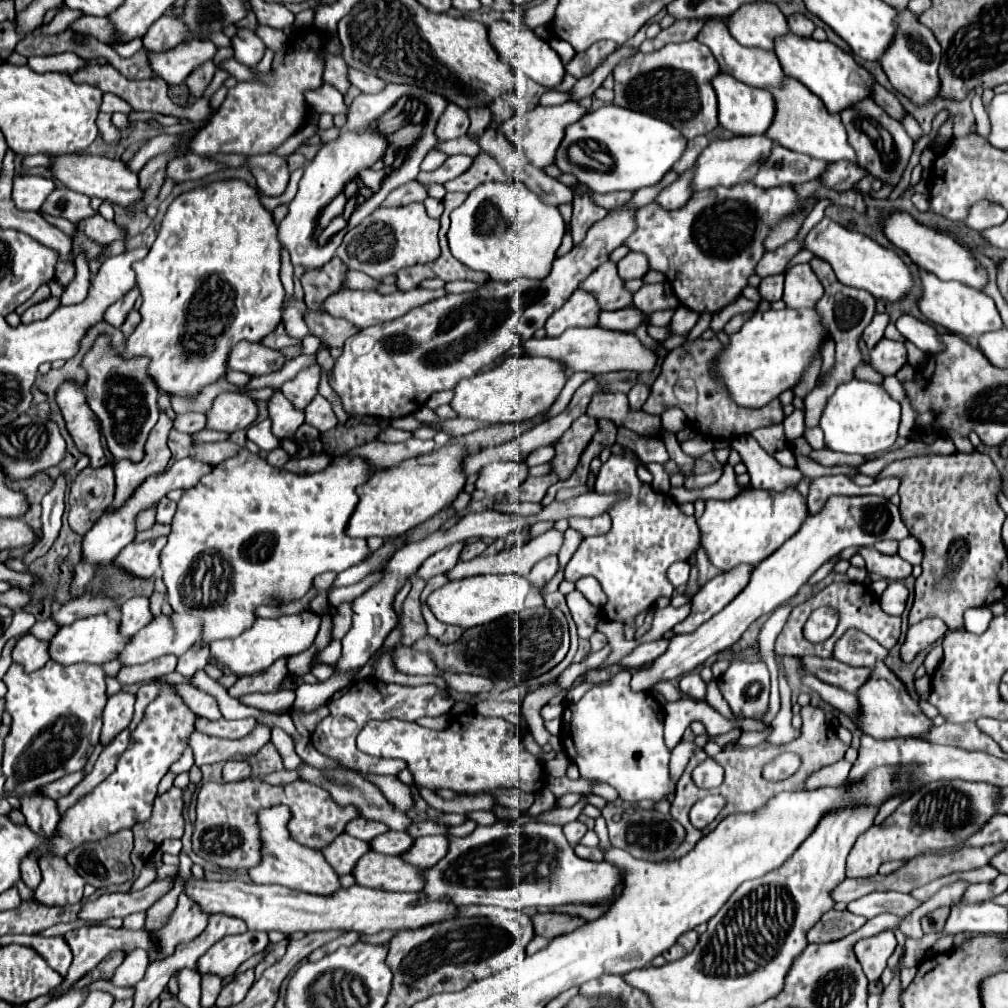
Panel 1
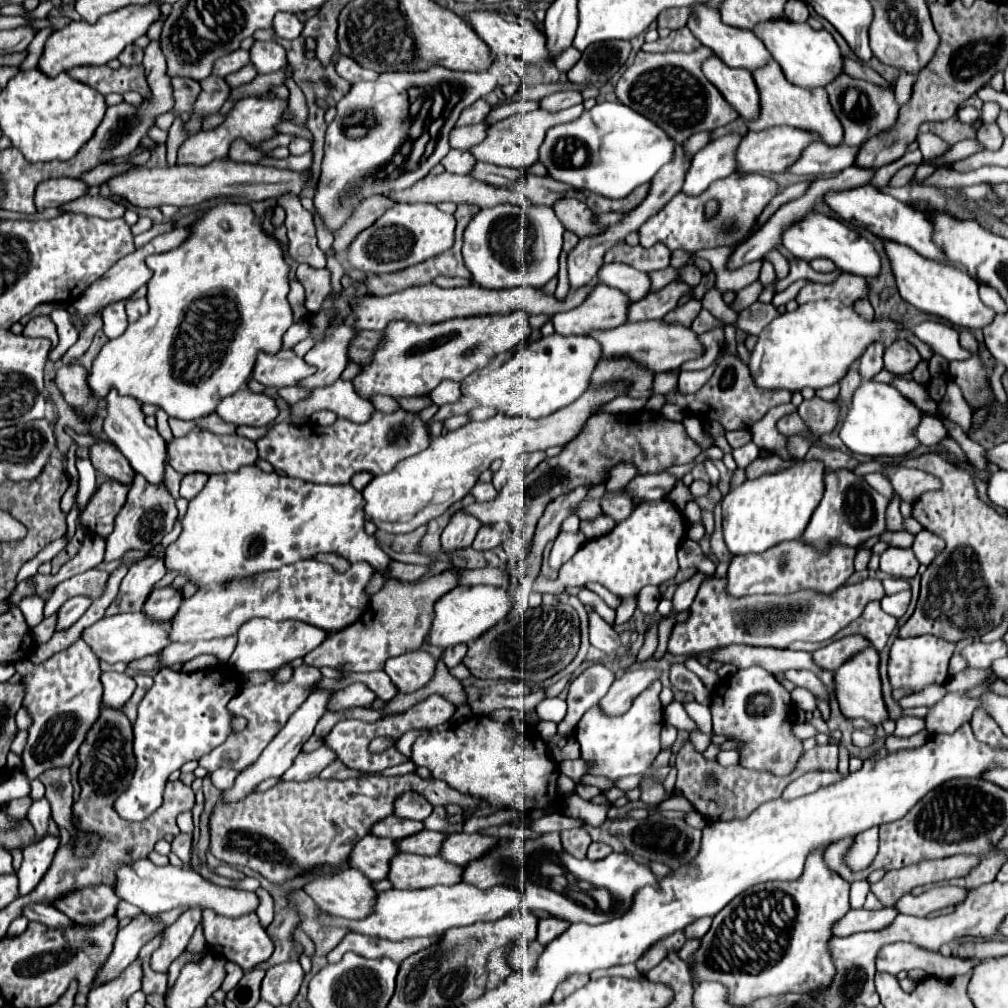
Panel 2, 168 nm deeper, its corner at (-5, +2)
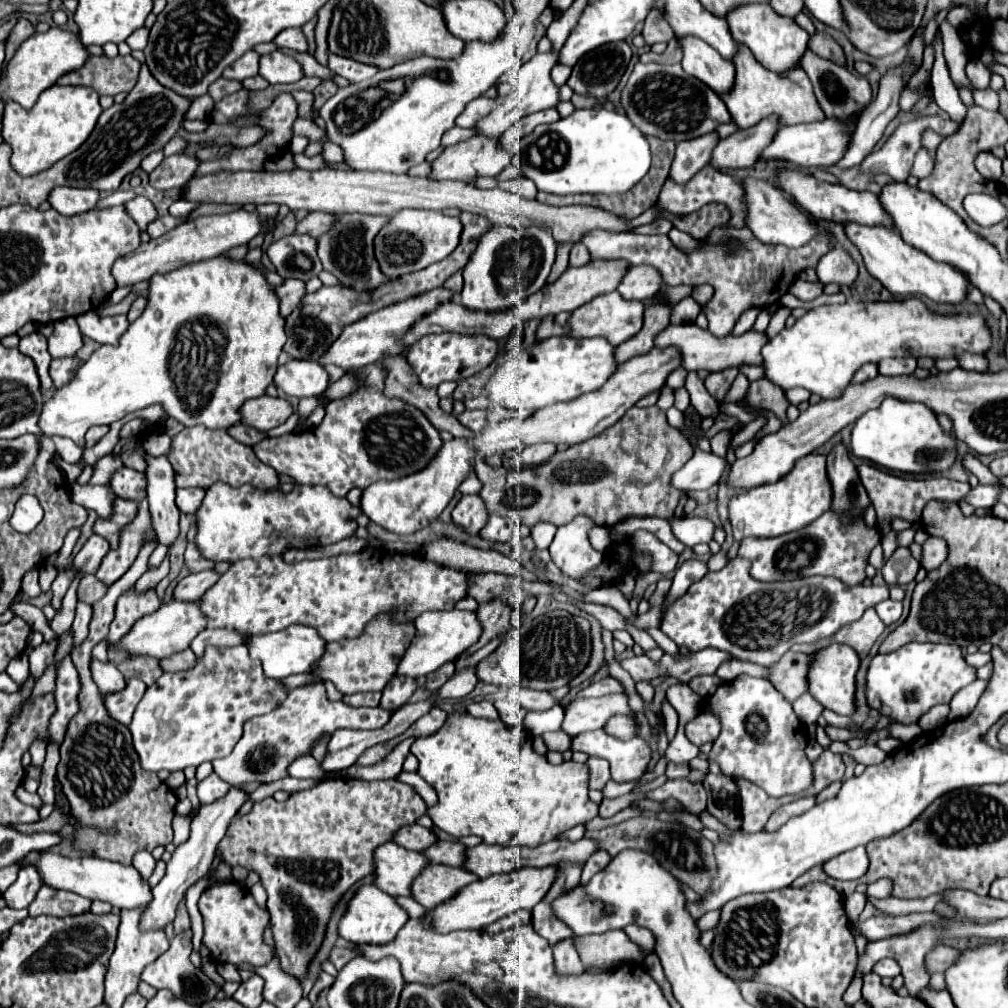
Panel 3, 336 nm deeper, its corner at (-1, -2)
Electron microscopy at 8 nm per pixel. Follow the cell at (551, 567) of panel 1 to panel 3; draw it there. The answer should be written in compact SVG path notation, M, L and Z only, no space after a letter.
M576 515L570 523L560 525L548 551L562 573L580 581L588 571L598 569L604 555L590 543L590 529L596 523L586 515Z

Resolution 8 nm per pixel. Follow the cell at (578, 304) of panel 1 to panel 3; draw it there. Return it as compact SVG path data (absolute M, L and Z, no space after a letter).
M612 291L578 307L568 321L568 327L572 337L606 337L614 347L618 347L620 343L634 337L642 329L642 323L644 323L644 303L626 301L618 291Z

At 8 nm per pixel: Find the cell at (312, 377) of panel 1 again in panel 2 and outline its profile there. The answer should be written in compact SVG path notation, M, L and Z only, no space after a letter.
M340 325L336 327L336 331L318 341L306 355L304 361L312 367L316 367L316 373L302 379L298 383L298 387L304 389L316 389L316 387L328 387L332 385L336 379L340 379L342 371L346 369L348 363L348 341L354 337L354 329Z

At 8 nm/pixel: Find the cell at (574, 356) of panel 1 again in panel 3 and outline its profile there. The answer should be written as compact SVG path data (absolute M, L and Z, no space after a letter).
M684 323L684 325L670 325L662 333L656 335L656 347L678 347L682 353L682 367L688 371L722 371L728 367L742 367L742 365L762 365L762 355L760 349L768 343L766 333L760 331L746 331L738 337L726 335L726 337L714 337L708 333L708 329L700 329L694 323Z

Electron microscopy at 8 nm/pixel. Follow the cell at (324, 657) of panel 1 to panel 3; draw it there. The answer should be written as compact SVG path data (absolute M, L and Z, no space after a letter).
M322 683L290 689L286 705L280 705L268 715L252 717L244 723L242 739L234 745L228 757L214 761L214 771L230 785L274 783L288 777L288 765L302 755L310 755L310 751L322 737L332 737L336 729L380 729L388 723L390 715L390 711L380 707L348 707L344 703L332 703L326 697Z

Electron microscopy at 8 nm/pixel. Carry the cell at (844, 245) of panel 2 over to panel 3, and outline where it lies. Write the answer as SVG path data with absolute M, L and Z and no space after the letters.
M744 177L740 183L744 189L746 203L746 227L750 227L762 243L782 243L786 247L800 247L818 233L818 229L808 223L806 215L792 201L788 201L772 183L756 177Z

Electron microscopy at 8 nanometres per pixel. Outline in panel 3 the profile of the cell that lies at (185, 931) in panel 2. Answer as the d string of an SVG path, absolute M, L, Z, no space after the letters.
M188 929L188 931L178 933L178 935L170 941L170 949L168 949L166 953L162 953L152 965L148 965L148 967L144 969L142 981L146 981L148 985L152 985L154 989L168 989L168 991L172 991L174 997L184 999L186 1003L192 1003L192 1005L204 1005L204 1003L216 999L220 987L218 987L214 981L206 983L204 973L188 961L190 949L192 949L192 931Z

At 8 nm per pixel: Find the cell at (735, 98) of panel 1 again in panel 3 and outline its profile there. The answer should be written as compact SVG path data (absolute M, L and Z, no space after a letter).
M676 37L680 49L682 49L682 69L710 85L716 93L730 91L734 83L734 65L720 57L718 51L710 49L702 39L698 37Z

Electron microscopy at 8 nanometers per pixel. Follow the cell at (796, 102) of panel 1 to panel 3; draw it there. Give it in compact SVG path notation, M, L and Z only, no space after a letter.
M738 47L738 53L732 59L734 67L736 67L736 79L730 91L722 93L722 101L728 103L728 111L732 115L732 121L740 127L752 127L756 125L762 117L768 115L780 115L780 121L784 125L796 125L796 123L814 123L814 121L822 121L824 113L814 97L810 79L806 75L804 69L794 67L790 71L784 73L772 73L766 67L762 67L754 55L750 53L750 49L746 47Z

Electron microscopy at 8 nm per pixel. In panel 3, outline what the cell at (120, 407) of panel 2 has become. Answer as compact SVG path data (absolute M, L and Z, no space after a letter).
M148 455L148 505L158 543L172 547L178 539L178 507L174 503L174 469L166 457Z

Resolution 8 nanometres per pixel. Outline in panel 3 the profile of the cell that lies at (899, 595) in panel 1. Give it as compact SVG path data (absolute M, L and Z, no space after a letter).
M892 599L882 601L882 603L876 605L876 613L878 613L878 617L880 617L886 625L892 625L892 623L896 623L896 621L900 619L900 615L902 615L902 603L900 603L900 601L892 601Z

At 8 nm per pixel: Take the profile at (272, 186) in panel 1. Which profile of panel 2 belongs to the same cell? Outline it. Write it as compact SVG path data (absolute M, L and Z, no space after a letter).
M292 193L278 197L278 205L286 211L286 229L288 229L288 251L298 263L308 263L310 267L326 267L326 255L316 245L316 227L310 219L300 199Z

